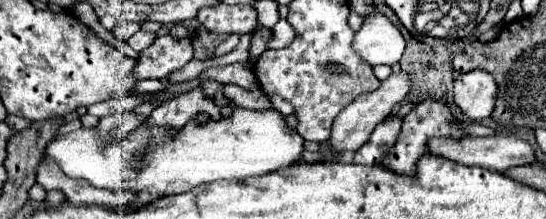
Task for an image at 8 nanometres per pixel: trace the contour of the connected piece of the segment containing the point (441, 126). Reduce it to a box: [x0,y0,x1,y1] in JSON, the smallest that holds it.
[380,100,466,174]

